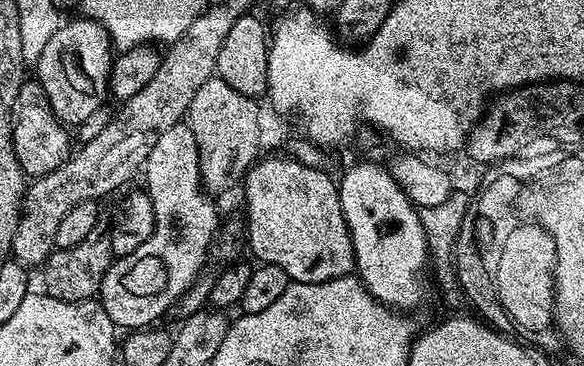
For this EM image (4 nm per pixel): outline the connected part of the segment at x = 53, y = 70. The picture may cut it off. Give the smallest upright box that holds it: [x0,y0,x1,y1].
[34,19,114,126]

